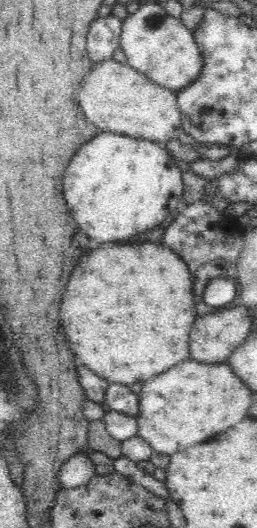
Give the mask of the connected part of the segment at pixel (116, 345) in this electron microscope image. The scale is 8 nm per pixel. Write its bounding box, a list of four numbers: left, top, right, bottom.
[59,239,198,385]

